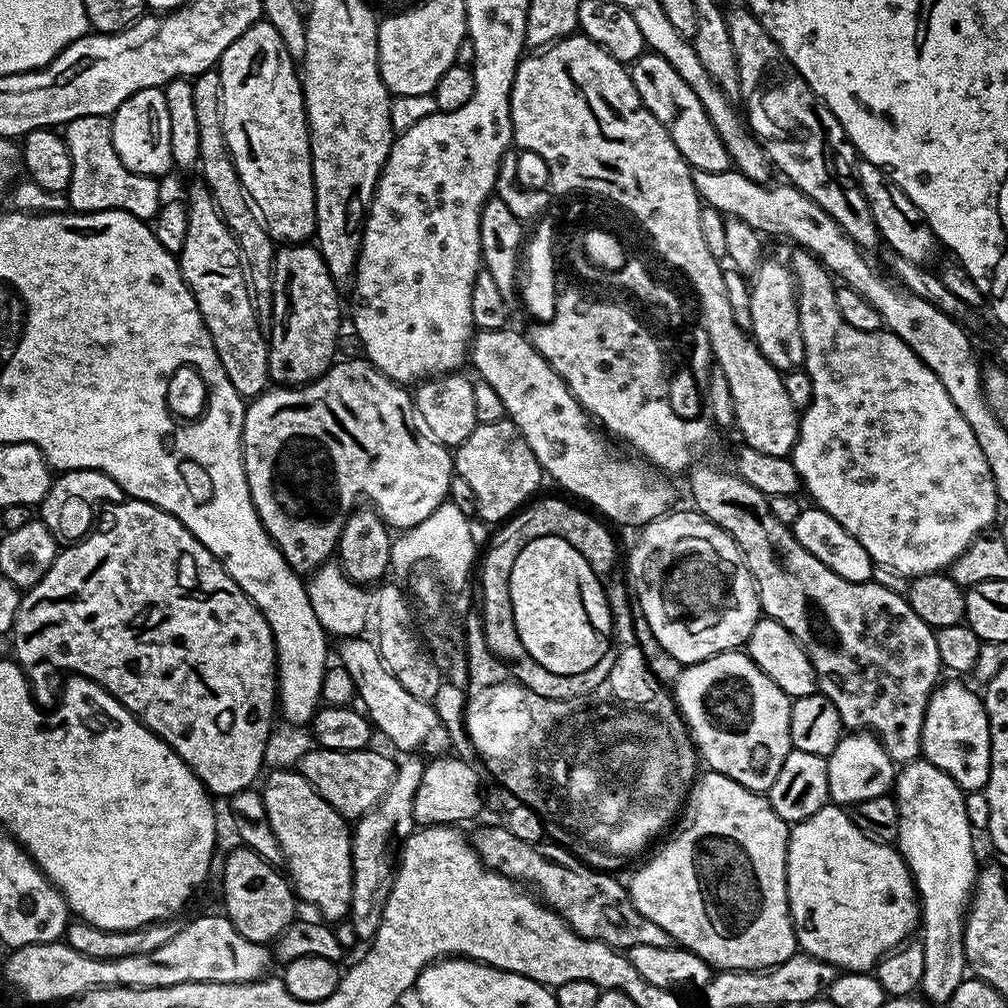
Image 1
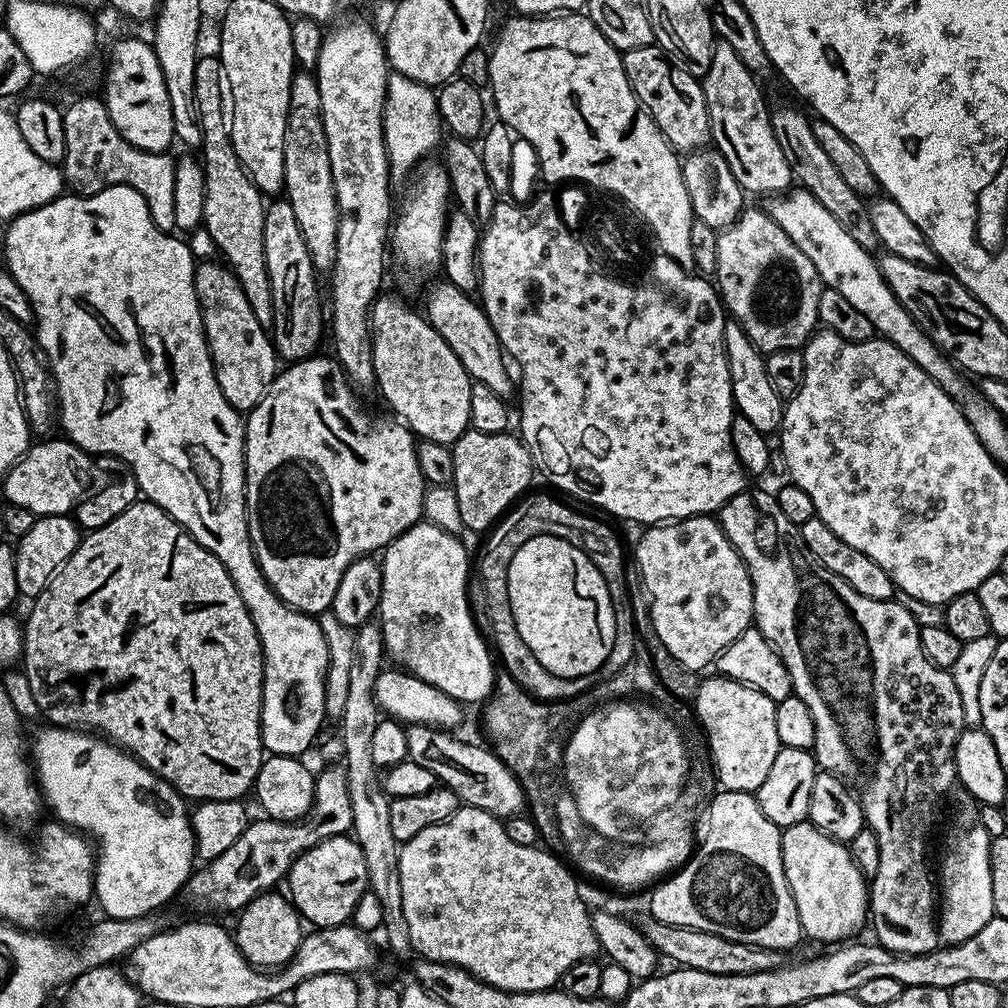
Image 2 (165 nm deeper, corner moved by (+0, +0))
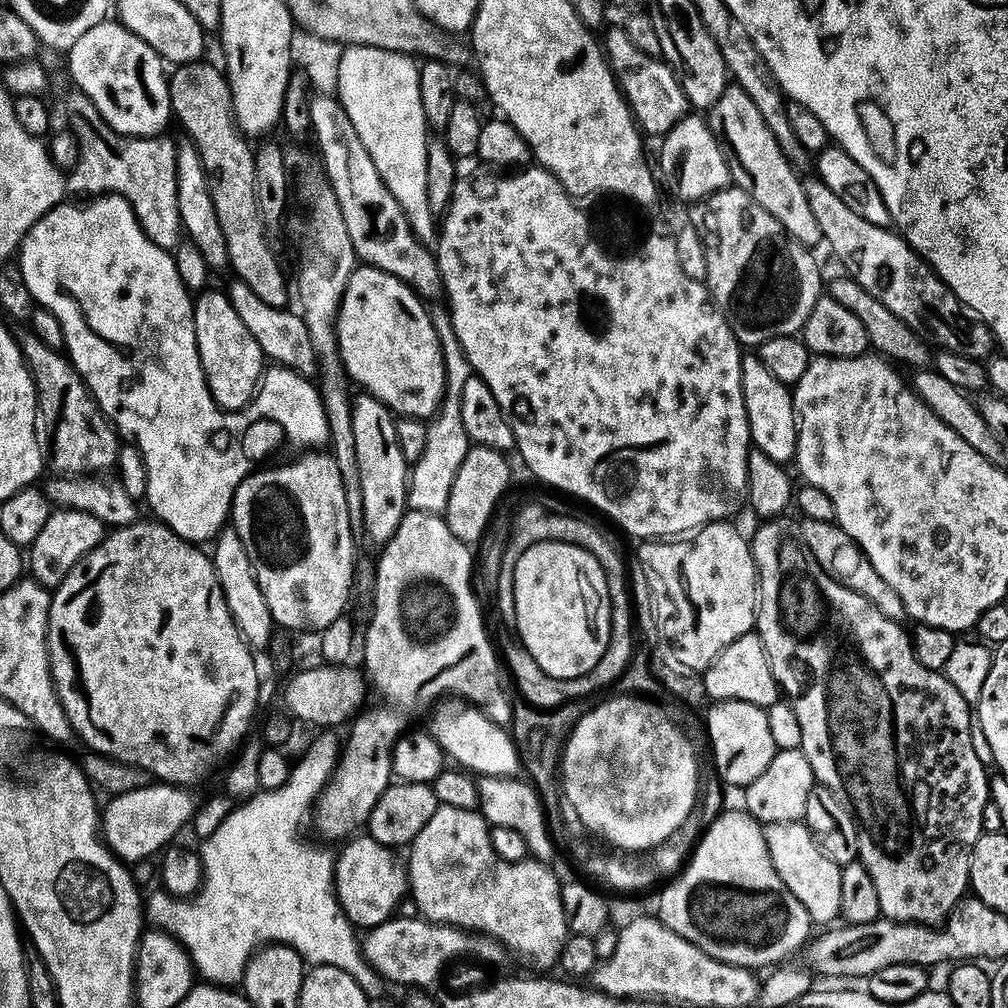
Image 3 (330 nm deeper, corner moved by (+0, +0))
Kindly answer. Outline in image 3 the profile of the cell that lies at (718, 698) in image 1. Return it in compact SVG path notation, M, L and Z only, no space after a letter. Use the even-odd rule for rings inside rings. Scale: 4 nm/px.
M717 700L707 709L706 731L710 753L716 759L716 771L725 785L733 784L737 790L747 788L777 754L774 737L770 735L768 713L763 708L741 700Z

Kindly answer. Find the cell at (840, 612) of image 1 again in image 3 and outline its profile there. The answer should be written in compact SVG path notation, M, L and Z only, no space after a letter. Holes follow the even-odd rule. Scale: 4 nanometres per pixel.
M768 518L756 528L756 533L750 536L752 546L752 557L756 563L756 578L758 581L758 603L756 605L756 622L755 631L758 633L762 646L768 655L768 661L772 667L772 673L776 679L779 691L786 695L787 703L791 704L794 714L798 714L798 726L802 726L802 742L800 743L800 751L803 752L806 762L810 762L810 770L814 777L815 783L819 787L830 790L830 794L834 794L834 798L838 798L838 802L847 804L849 812L852 813L852 819L856 822L856 833L858 834L858 850L860 855L858 859L866 866L866 870L870 872L870 878L874 878L874 890L878 890L878 906L880 907L880 915L885 920L897 920L898 922L910 922L911 924L930 924L939 926L944 923L944 919L954 910L954 906L958 901L963 900L969 891L970 885L968 875L970 874L970 858L974 850L974 842L978 842L981 832L984 831L982 826L982 810L990 803L990 772L989 769L978 758L978 754L974 754L974 746L972 745L972 729L974 727L974 712L966 702L966 698L962 698L962 694L958 694L958 690L949 682L943 671L935 672L926 666L922 666L918 662L918 658L912 649L912 638L907 631L903 632L901 621L886 618L886 614L882 614L882 610L878 610L866 598L862 598L862 594L858 594L854 590L850 590L846 586L842 586L838 582L834 582L834 578L830 578L820 569L818 562L814 562L814 558L804 548L804 544L800 541L798 528L795 523L791 524L788 518Z

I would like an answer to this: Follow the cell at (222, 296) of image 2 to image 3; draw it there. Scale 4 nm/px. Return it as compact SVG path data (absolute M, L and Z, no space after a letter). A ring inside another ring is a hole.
M205 290L195 297L192 306L194 334L200 355L200 365L204 371L204 381L208 384L214 402L225 410L243 410L252 402L260 377L266 371L266 357L254 342L254 334L246 330L242 318L234 311L223 291Z

